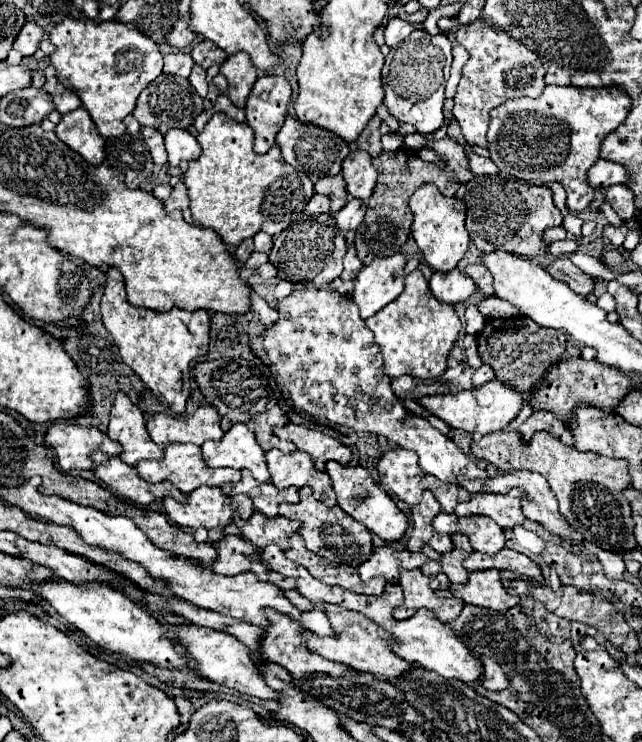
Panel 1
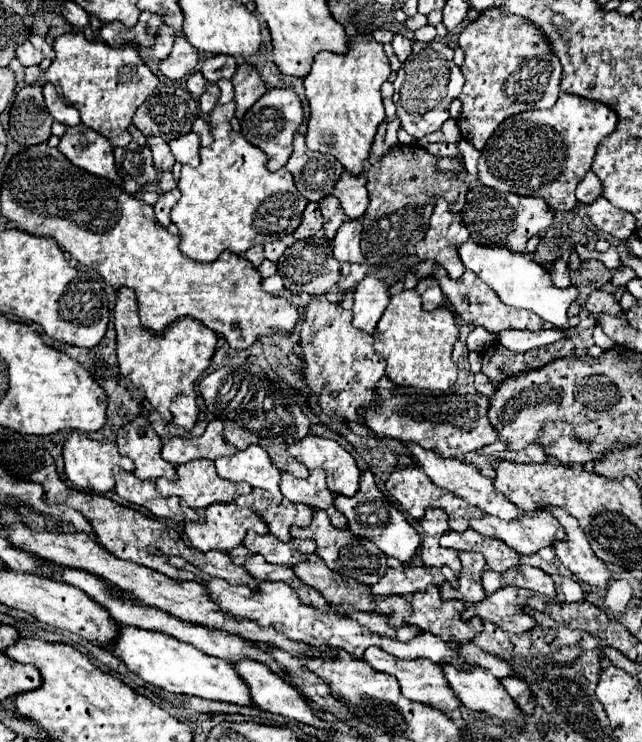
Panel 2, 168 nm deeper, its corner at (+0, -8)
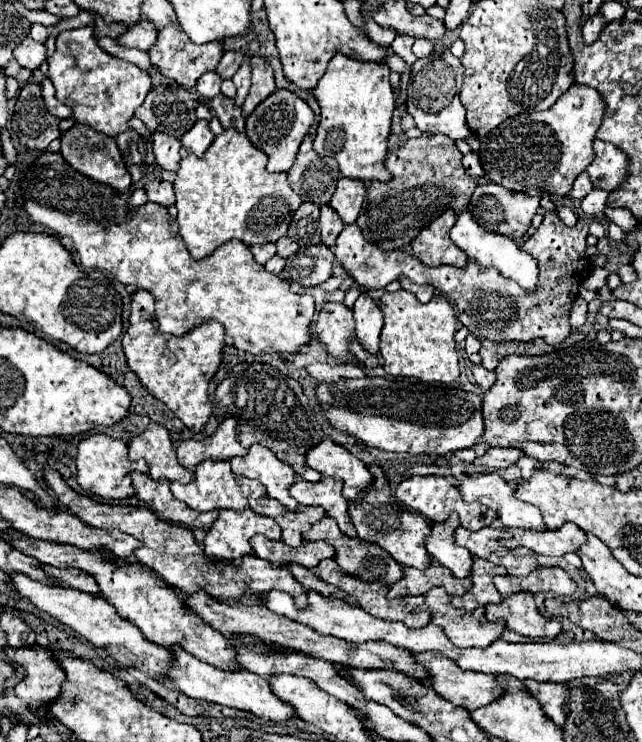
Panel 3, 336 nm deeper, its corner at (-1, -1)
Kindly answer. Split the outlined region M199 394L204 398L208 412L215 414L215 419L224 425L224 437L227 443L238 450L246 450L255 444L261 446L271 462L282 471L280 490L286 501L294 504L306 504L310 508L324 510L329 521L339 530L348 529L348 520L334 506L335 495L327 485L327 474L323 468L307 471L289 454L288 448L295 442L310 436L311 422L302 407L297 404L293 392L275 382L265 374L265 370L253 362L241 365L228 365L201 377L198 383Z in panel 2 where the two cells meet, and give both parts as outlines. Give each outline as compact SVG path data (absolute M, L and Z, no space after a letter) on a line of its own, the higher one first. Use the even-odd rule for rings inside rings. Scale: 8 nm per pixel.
M249 362L244 366L223 366L201 377L198 391L204 398L208 412L215 414L215 419L223 422L227 443L238 450L246 450L253 444L261 446L279 471L307 479L310 471L289 454L288 448L310 436L309 428L312 423L297 404L296 396L285 384L269 378L259 364Z
M323 468L310 471L307 479L296 478L289 472L282 472L280 490L286 501L294 504L306 504L310 508L324 510L335 528L348 529L347 518L334 506L335 495L328 488L327 474Z

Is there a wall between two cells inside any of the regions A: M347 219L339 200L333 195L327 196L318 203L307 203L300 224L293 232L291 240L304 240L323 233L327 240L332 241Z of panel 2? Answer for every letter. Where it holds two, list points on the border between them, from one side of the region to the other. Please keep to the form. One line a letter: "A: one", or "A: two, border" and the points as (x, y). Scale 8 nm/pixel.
A: two, border (318, 202), (319, 211), (322, 216), (322, 232)

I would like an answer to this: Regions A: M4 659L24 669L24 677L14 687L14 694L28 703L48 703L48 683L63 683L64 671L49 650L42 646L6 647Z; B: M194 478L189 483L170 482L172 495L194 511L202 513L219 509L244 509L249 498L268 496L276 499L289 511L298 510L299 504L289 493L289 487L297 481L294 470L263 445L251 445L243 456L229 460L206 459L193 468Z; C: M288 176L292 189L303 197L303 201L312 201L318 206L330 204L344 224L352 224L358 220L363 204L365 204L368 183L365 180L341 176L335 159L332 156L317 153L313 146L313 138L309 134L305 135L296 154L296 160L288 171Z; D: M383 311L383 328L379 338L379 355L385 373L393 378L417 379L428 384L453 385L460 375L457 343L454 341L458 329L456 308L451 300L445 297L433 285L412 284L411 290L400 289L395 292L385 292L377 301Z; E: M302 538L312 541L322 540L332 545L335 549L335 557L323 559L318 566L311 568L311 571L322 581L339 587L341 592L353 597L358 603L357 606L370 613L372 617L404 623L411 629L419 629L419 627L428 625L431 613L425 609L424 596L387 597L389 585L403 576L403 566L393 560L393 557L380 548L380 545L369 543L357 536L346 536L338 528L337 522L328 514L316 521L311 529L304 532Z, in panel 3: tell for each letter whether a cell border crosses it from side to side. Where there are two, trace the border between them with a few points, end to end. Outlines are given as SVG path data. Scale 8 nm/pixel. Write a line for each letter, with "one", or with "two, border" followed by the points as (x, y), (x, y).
A: one
B: two, border (229, 460), (230, 469), (233, 472), (256, 479), (265, 489), (266, 495)
C: two, border (341, 176), (335, 184), (335, 191), (329, 198), (329, 203)
D: two, border (412, 290), (422, 303), (427, 302), (436, 291)
E: two, border (333, 558), (345, 572), (352, 576), (366, 581), (377, 580), (388, 586)

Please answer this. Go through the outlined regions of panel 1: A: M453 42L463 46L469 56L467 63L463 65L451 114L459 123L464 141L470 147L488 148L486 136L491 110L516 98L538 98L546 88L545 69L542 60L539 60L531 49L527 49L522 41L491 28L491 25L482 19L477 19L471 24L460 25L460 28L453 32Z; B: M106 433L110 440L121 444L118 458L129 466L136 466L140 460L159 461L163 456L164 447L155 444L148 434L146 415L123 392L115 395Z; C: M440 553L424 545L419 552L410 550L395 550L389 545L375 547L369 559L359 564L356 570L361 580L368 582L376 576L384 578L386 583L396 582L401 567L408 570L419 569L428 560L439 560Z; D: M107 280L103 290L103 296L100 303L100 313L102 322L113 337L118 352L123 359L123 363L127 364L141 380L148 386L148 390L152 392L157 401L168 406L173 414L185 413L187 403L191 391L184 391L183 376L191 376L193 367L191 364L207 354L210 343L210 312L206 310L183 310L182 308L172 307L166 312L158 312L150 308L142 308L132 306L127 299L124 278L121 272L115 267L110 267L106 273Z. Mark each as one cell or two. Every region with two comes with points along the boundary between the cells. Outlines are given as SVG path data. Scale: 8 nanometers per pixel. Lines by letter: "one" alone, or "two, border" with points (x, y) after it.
A: one
B: one
C: one
D: one

